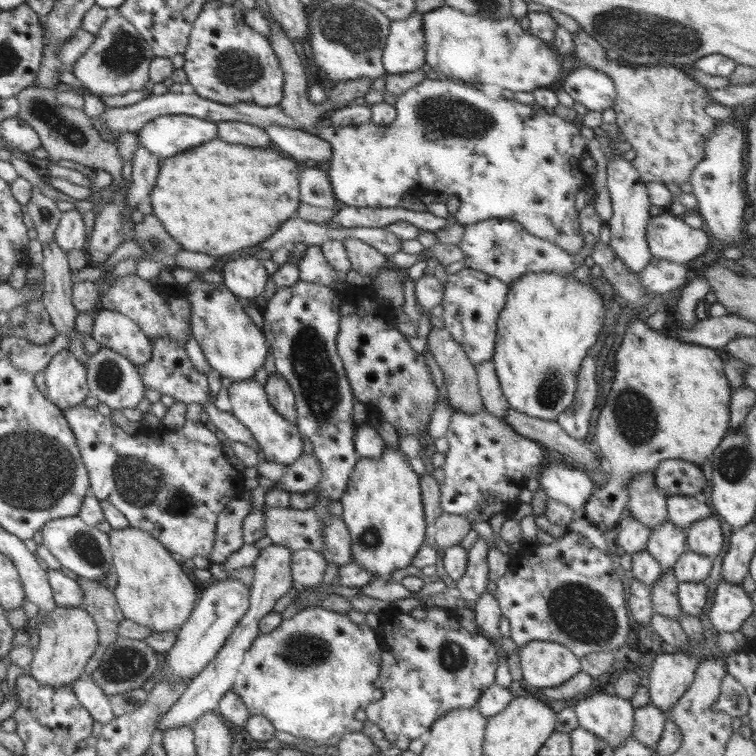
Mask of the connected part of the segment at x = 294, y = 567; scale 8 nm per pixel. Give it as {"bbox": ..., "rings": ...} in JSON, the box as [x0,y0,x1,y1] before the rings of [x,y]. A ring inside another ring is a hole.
{"bbox":[291,549,327,587],"rings":[[[311,549],[294,551],[291,562],[291,575],[295,585],[315,587],[323,582],[327,562],[320,553]]]}

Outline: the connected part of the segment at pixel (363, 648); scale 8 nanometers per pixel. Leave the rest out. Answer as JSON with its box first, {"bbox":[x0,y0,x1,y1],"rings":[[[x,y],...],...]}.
{"bbox":[231,606,382,743],"rings":[[[320,606],[301,608],[298,614],[284,619],[274,630],[266,634],[260,634],[254,639],[250,648],[245,652],[241,667],[231,689],[244,702],[244,705],[248,707],[252,715],[266,717],[275,726],[275,730],[282,730],[282,732],[288,732],[292,736],[307,738],[314,740],[316,743],[322,743],[332,736],[342,737],[349,729],[356,727],[357,721],[355,716],[374,701],[373,694],[377,689],[374,686],[374,682],[378,678],[380,666],[382,666],[380,658],[381,651],[372,623],[354,623],[345,613],[326,610]]]}

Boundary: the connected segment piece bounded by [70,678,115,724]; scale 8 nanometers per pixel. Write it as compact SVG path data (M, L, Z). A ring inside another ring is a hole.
M80 678L70 685L76 700L90 713L90 716L96 722L108 724L115 717L109 696L106 696L102 692L102 688L92 679Z

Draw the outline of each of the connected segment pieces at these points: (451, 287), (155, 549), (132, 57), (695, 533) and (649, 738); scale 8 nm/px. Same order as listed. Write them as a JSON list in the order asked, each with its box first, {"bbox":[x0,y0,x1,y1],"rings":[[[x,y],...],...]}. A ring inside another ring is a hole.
[{"bbox":[441,267,509,364],"rings":[[[466,267],[447,277],[441,302],[444,328],[462,345],[472,364],[491,361],[495,353],[497,320],[502,307],[507,304],[509,286],[499,278]]]},{"bbox":[107,527,199,632],"rings":[[[134,527],[111,529],[107,534],[112,548],[113,572],[118,576],[114,594],[126,619],[147,626],[153,632],[178,632],[192,614],[199,591],[160,541]]]},{"bbox":[70,11,154,96],"rings":[[[111,11],[90,48],[74,63],[70,72],[78,78],[84,90],[96,96],[116,96],[116,94],[144,90],[151,84],[149,67],[154,57],[151,46],[138,29],[130,22],[126,22],[120,14]]]},{"bbox":[683,516,724,561],"rings":[[[714,516],[696,520],[690,526],[683,528],[686,537],[687,550],[706,556],[711,561],[724,548],[722,528]]]},{"bbox":[633,703,665,749],"rings":[[[652,703],[635,708],[633,737],[654,749],[664,732],[665,719],[663,712]]]}]

